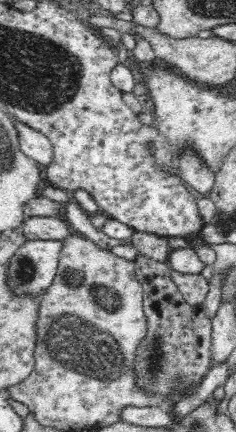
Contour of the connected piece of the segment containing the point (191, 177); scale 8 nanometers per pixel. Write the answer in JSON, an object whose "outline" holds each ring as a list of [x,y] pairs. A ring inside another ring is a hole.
{"outline":[[[182,150],[182,154],[177,157],[177,165],[180,177],[188,182],[190,186],[201,192],[207,194],[214,186],[214,172],[212,172],[201,161],[201,158],[195,154],[195,150]]]}

